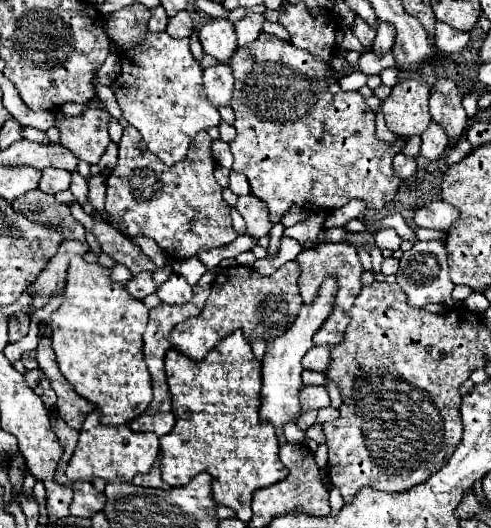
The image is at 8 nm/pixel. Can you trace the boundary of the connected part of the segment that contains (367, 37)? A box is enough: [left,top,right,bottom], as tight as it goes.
[351,18,375,46]

